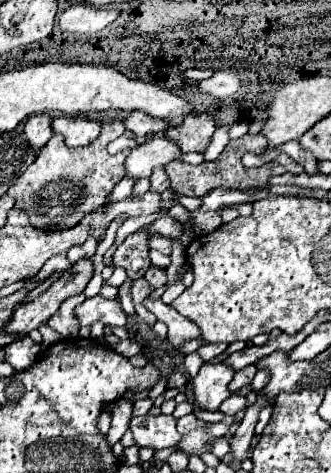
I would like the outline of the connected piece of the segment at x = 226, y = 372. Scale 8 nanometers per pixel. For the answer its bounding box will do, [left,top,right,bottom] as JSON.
[190,364,234,410]

